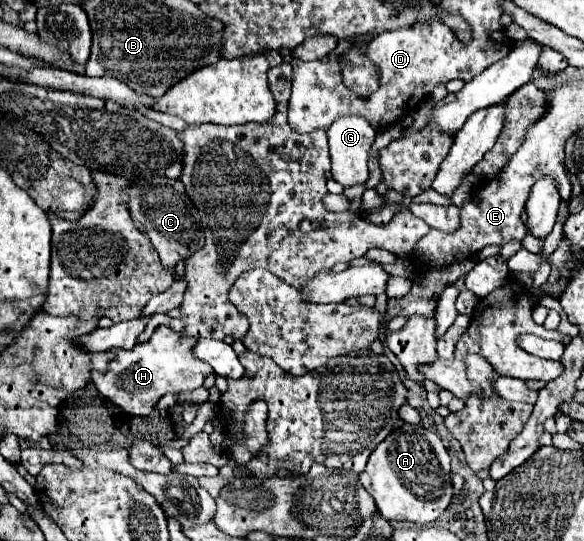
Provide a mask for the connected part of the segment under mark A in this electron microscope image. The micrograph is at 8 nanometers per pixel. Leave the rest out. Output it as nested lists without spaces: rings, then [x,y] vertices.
[[[402,424],[398,430],[394,430],[386,440],[382,440],[376,450],[370,454],[370,460],[366,464],[366,470],[360,474],[360,484],[368,490],[368,494],[374,498],[380,514],[388,520],[408,520],[414,524],[428,524],[436,520],[446,506],[450,504],[450,498],[454,496],[452,484],[450,484],[450,456],[444,448],[438,434],[426,430],[422,424]]]

